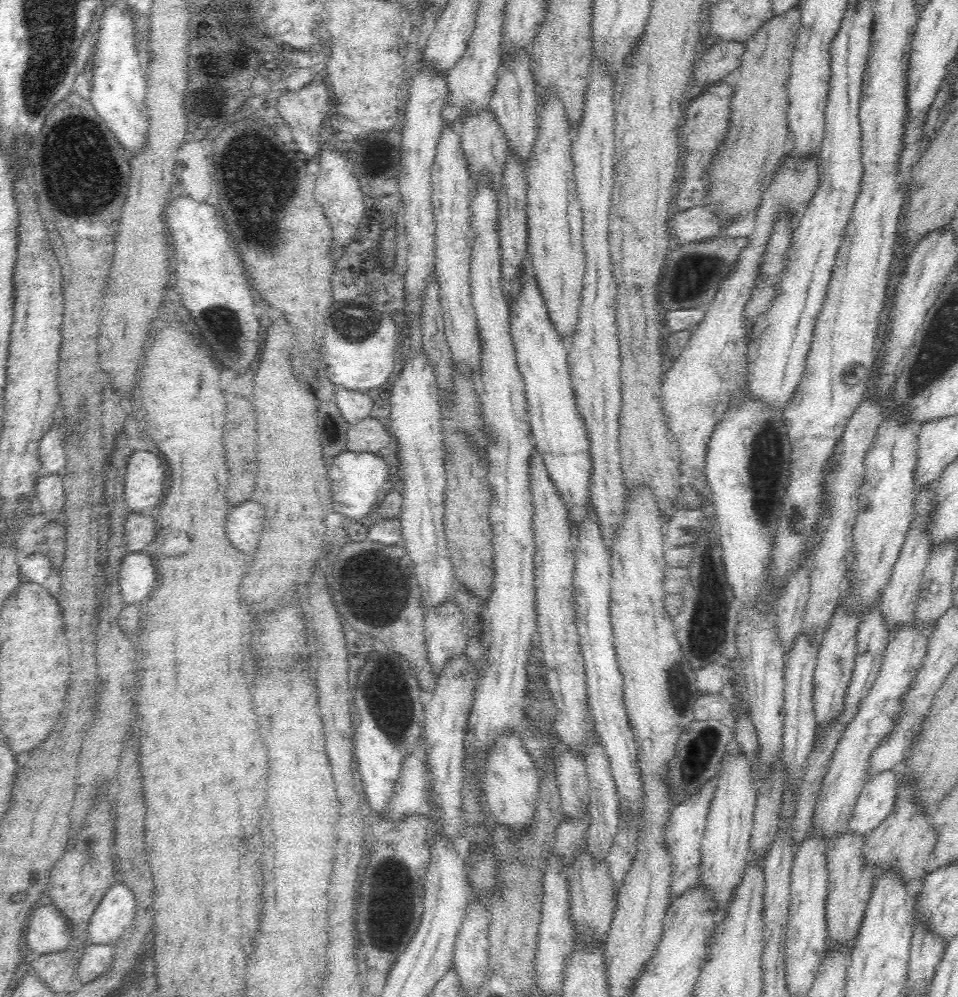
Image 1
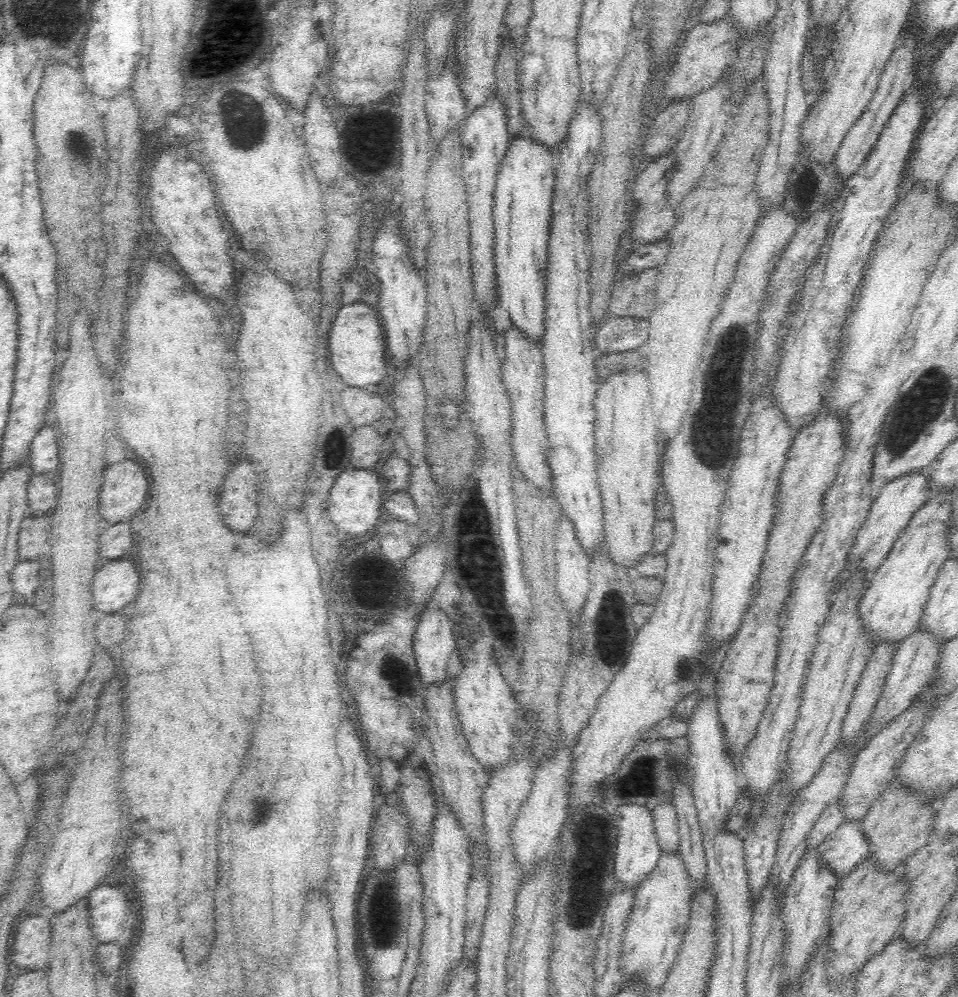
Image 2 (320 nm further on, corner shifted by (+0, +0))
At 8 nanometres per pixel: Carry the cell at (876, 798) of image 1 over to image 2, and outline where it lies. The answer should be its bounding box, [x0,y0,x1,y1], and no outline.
[818,822,868,882]

